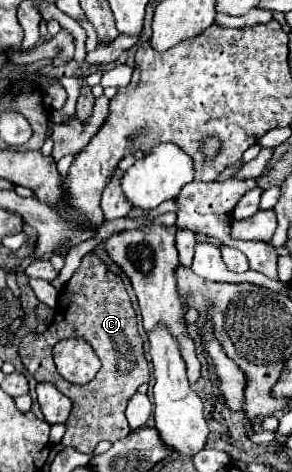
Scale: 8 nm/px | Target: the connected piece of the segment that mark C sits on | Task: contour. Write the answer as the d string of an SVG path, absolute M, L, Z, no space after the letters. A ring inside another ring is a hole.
M87 254L83 256L81 266L75 270L73 278L61 290L59 304L50 325L43 334L27 334L19 344L19 356L37 382L51 382L59 392L71 398L73 412L69 414L67 432L61 442L65 448L73 446L91 456L101 440L115 442L131 432L125 418L127 402L137 392L137 388L151 378L143 352L143 340L137 330L135 308L121 278L115 276L95 254ZM65 338L87 340L101 358L101 370L91 382L69 384L57 372L51 350L55 342Z

